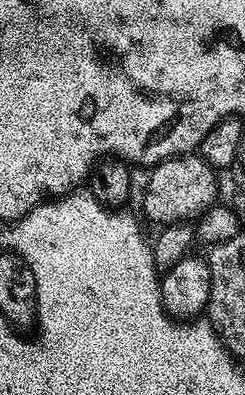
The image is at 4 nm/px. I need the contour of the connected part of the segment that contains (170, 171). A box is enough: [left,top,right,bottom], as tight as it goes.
[145,153,218,224]

